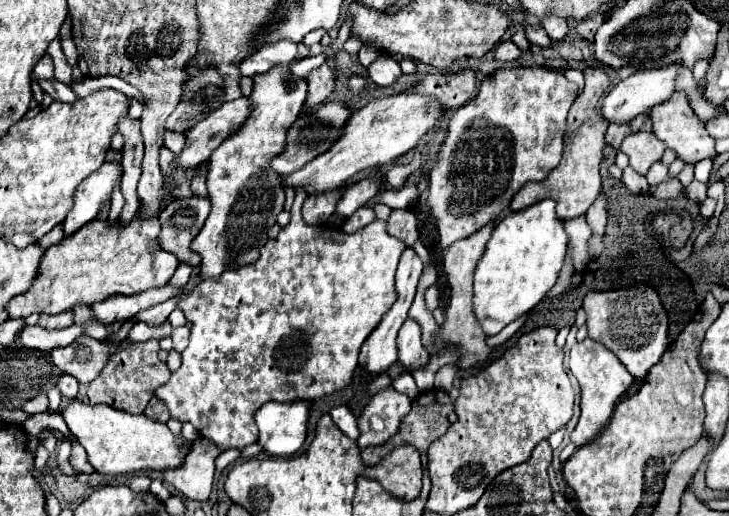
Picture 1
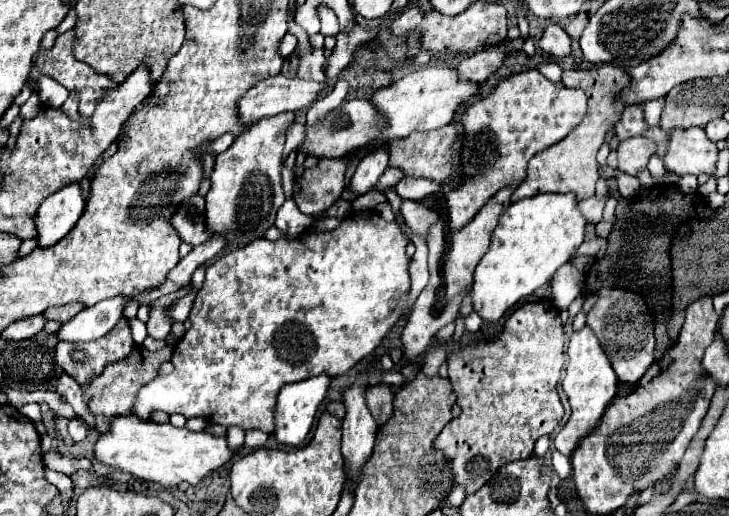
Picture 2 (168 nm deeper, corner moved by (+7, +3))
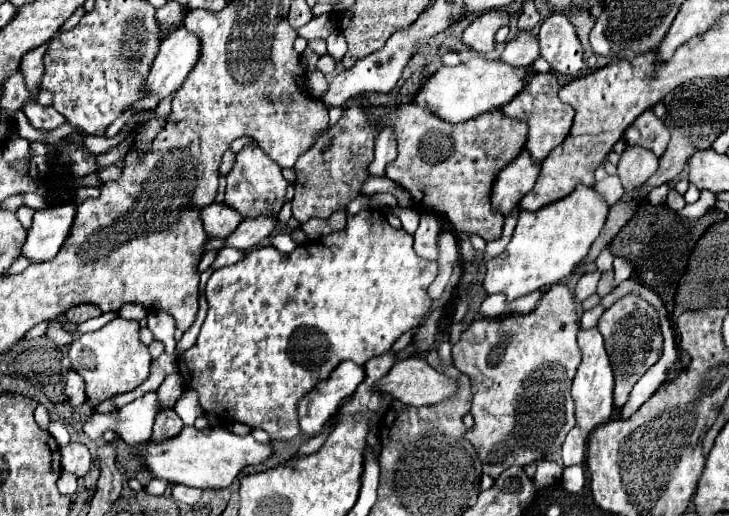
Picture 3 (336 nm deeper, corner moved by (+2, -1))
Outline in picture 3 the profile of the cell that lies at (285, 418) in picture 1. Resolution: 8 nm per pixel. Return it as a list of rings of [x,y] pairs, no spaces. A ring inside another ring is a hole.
[[[341,362],[329,378],[317,384],[301,402],[299,402],[299,424],[301,432],[315,436],[321,432],[325,422],[335,416],[339,404],[351,396],[357,386],[365,380],[365,366],[353,362]]]

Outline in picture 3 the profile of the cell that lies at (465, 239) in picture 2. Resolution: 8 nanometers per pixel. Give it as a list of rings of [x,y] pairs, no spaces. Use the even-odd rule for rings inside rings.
[[[523,150],[519,158],[497,176],[491,196],[493,208],[501,210],[503,216],[507,216],[519,204],[519,200],[533,188],[539,172],[541,164],[533,162],[529,152]]]

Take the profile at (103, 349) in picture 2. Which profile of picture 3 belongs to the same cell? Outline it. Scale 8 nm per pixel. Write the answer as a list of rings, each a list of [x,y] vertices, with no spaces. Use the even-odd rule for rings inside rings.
[[[115,318],[107,326],[79,336],[69,348],[69,360],[73,368],[87,382],[87,400],[97,406],[103,400],[135,390],[149,378],[151,356],[145,344],[139,342],[139,322]]]

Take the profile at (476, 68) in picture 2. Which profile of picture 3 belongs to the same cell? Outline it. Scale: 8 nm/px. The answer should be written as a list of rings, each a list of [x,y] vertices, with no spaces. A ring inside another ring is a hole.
[[[521,30],[513,40],[507,42],[501,60],[511,66],[531,66],[539,58],[539,40],[533,30]]]

